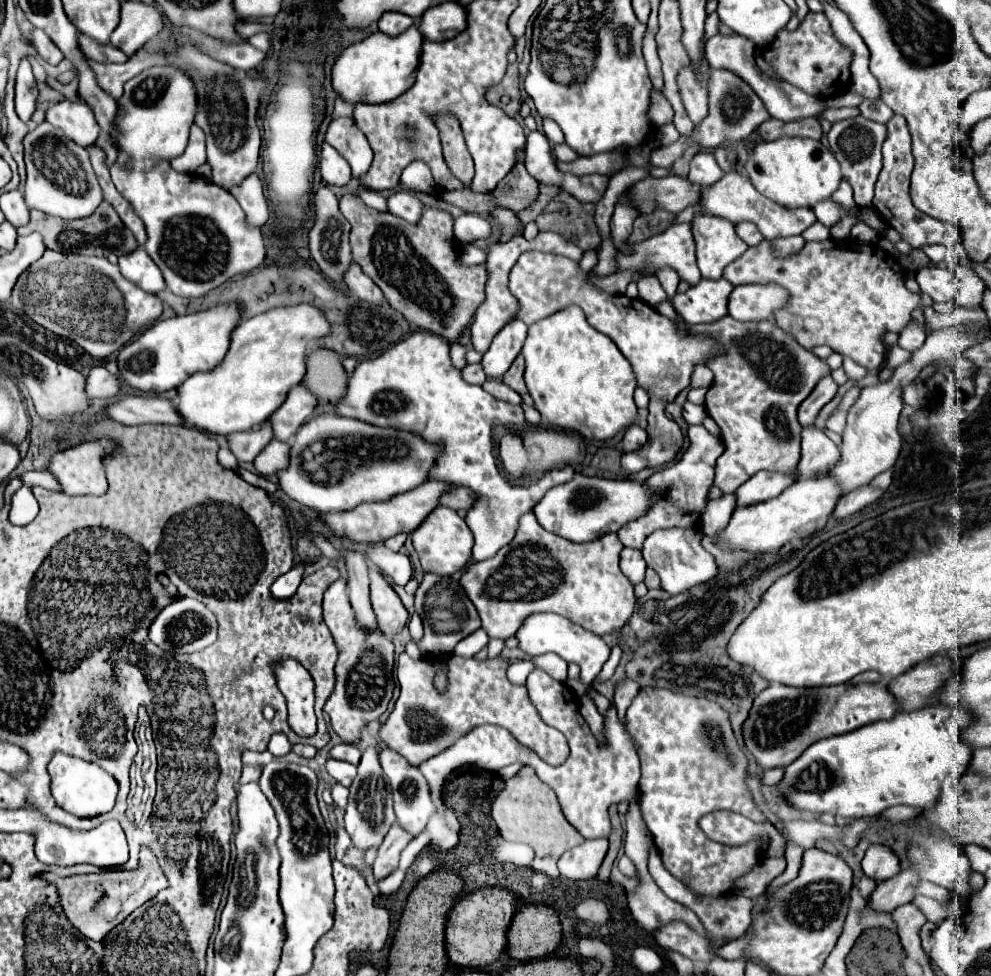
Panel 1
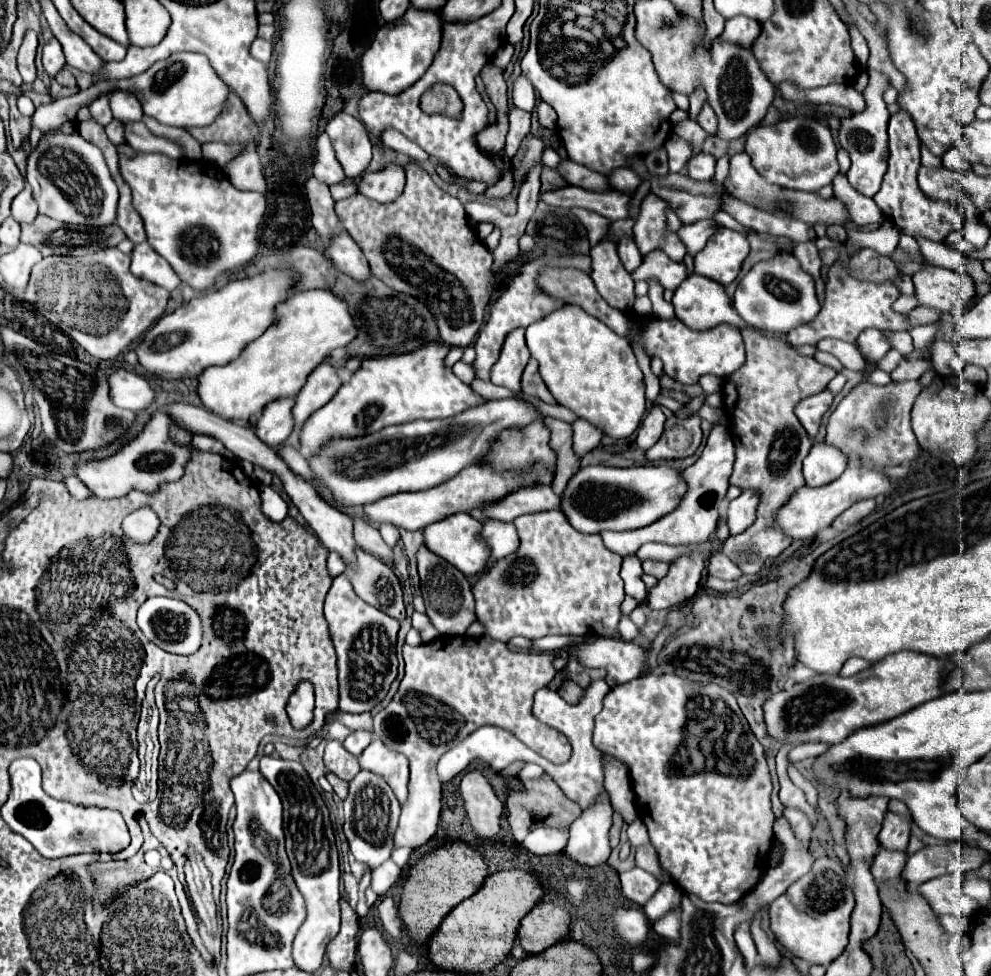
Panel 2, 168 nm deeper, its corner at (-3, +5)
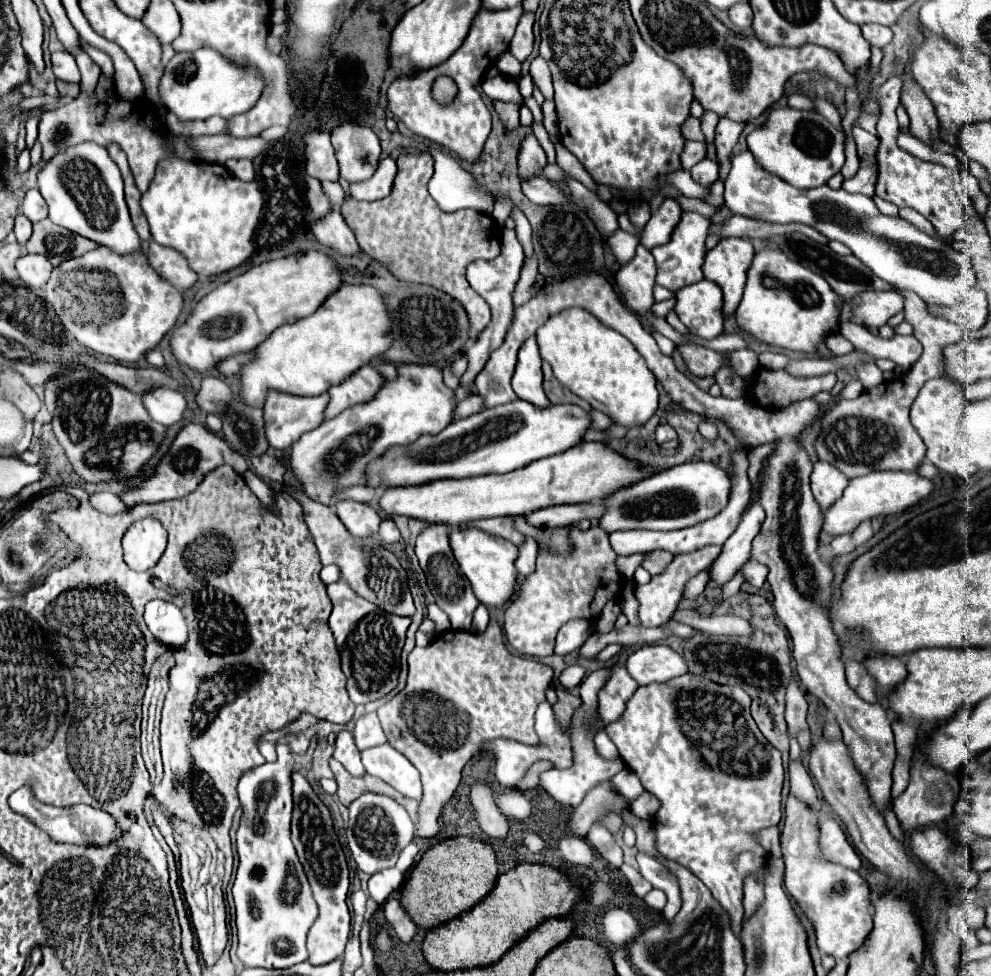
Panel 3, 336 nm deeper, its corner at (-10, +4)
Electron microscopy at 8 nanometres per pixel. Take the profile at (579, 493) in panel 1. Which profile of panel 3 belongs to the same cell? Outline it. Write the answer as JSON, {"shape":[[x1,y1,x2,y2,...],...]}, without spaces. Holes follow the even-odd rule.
{"shape":[[686,462,650,478,614,492,604,498,606,520,600,520,600,528,608,534,614,530,680,530,696,526,704,520,714,518,728,502,730,496,730,474,710,462]]}

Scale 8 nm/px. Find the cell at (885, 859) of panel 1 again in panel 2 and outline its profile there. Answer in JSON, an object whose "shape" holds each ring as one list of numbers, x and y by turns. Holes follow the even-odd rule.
{"shape":[[887,813,887,819,883,821,883,829,877,835,879,847,889,851,905,851,909,841,909,827,911,827,909,819,899,817,895,813]]}

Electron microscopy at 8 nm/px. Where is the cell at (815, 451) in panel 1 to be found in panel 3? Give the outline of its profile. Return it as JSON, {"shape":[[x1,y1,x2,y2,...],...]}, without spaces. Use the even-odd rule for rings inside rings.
{"shape":[[816,462,812,470,812,492,816,502,820,504,822,512,826,512,844,492,848,480,842,476,842,472,836,472,836,468,830,468,830,464]]}

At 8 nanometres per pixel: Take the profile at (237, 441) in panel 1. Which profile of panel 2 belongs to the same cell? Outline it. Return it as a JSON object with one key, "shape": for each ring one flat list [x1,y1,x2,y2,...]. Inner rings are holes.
{"shape":[[277,399,275,403,269,403,263,409,263,415,257,421,255,435,269,447,277,449,285,443,289,433,293,431,293,417,291,407,295,399]]}

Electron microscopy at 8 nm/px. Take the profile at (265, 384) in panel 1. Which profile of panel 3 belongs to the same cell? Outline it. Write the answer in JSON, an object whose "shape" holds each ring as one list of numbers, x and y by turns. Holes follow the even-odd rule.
{"shape":[[342,284,338,292,334,292,318,312,294,322,280,326,272,332,272,336,256,348,256,360,242,368,242,392,240,398,250,404,252,408,264,406,264,390,280,390,296,396,318,396,328,392,328,388,342,384,348,376,352,376,364,364,380,358,386,350,392,348,394,334,392,332,392,318,388,316,388,304,374,286,348,286]]}

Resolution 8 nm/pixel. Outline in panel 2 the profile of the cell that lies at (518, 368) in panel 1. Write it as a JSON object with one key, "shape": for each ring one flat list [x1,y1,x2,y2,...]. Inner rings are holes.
{"shape":[[529,359,523,375,521,375,521,391,527,393,527,395,533,395,545,403,555,403,555,399,551,399,551,393,545,389,545,383,543,379,539,377,539,371,537,371,537,363,535,359]]}

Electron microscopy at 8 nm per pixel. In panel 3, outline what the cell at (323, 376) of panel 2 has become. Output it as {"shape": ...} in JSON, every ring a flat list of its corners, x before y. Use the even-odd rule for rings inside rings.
{"shape":[[366,364,352,378,348,378,342,384,328,390,330,404,326,408,326,416,334,418,340,412,344,412,346,408,370,402,378,394,378,390,382,388,384,382,386,380,378,372,378,368,372,364]]}

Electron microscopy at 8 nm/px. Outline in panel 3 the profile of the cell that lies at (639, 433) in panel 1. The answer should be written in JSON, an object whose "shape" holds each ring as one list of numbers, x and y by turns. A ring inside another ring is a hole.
{"shape":[[660,424,660,426,656,428,656,442,658,442,658,444,670,442,670,440,676,440,676,438,678,438,678,434,676,434,676,430,674,430,670,424]]}

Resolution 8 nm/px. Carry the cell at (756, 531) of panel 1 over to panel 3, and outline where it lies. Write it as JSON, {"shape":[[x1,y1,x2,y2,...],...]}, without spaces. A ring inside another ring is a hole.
{"shape":[[870,472,866,476,850,480,844,496,824,512,824,530,838,536,854,532,860,522,874,520,876,516,896,516,916,506,920,500,934,492,934,482,918,472]]}

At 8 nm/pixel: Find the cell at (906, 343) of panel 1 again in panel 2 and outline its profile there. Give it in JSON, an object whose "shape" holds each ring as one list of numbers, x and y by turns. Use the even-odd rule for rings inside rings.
{"shape":[[887,331,887,335,891,337,891,347,897,349,901,355,909,355,913,351,913,339,907,331]]}

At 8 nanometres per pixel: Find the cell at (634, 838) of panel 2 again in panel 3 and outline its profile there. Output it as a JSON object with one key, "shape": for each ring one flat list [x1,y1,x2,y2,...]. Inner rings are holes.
{"shape":[[638,854,638,866,640,866,640,874,654,886,666,892,668,896,668,904,664,906,664,916,666,920,672,920,680,908,680,898,678,898,678,884,676,880,670,876,670,872,666,868,662,868,654,858,646,856,646,854]]}

